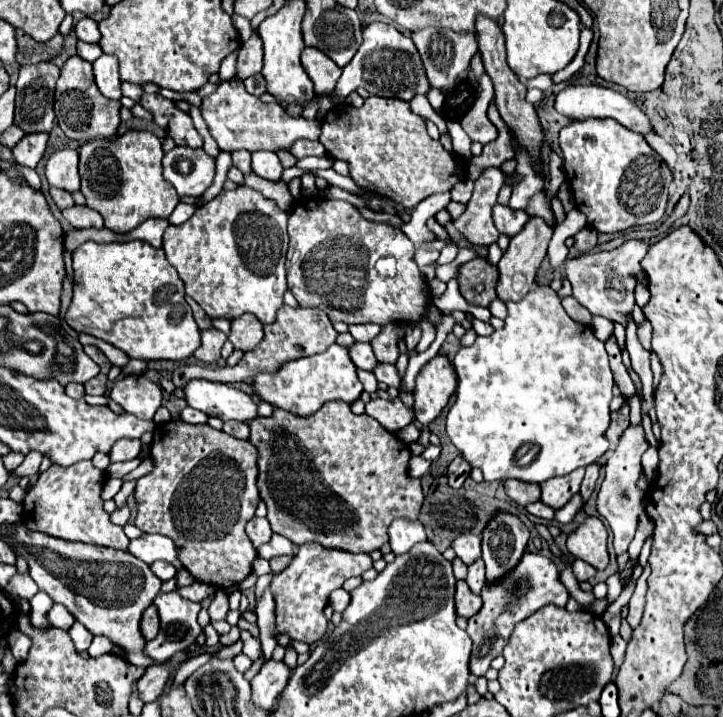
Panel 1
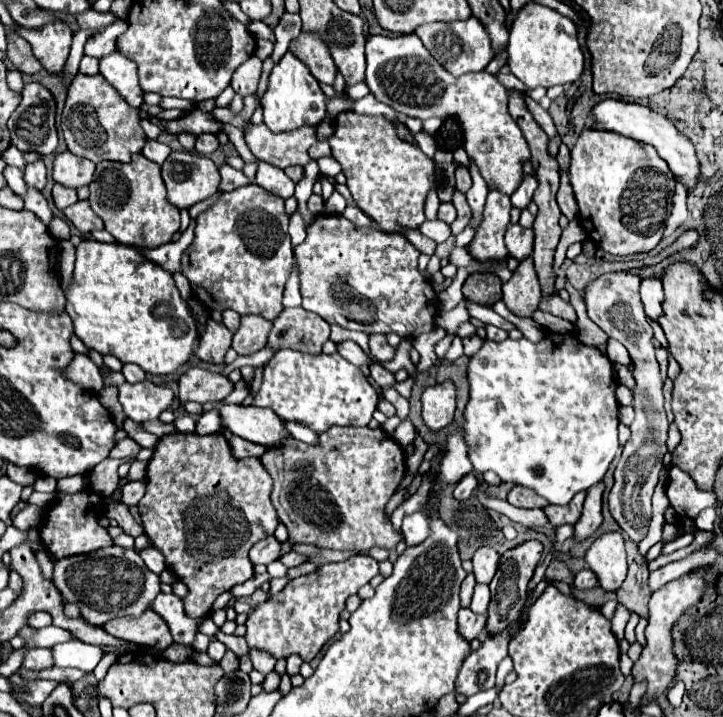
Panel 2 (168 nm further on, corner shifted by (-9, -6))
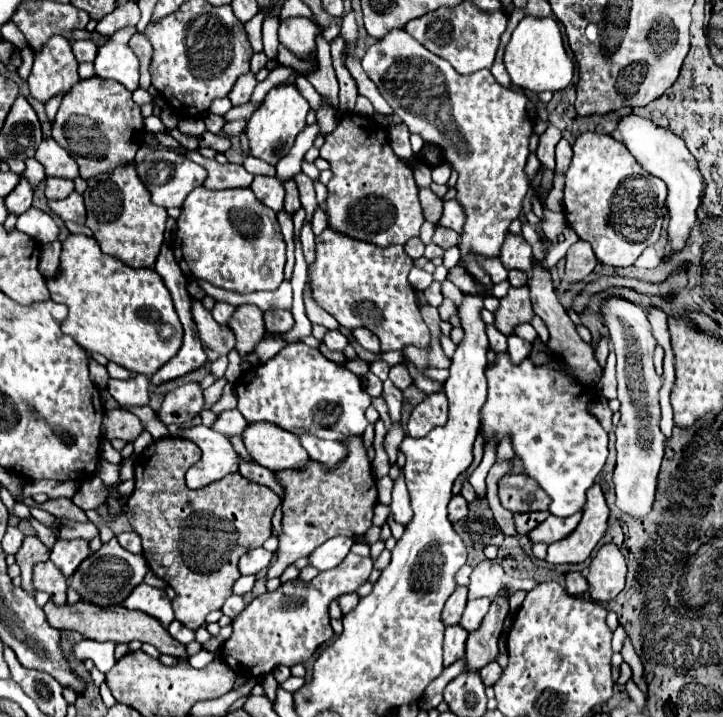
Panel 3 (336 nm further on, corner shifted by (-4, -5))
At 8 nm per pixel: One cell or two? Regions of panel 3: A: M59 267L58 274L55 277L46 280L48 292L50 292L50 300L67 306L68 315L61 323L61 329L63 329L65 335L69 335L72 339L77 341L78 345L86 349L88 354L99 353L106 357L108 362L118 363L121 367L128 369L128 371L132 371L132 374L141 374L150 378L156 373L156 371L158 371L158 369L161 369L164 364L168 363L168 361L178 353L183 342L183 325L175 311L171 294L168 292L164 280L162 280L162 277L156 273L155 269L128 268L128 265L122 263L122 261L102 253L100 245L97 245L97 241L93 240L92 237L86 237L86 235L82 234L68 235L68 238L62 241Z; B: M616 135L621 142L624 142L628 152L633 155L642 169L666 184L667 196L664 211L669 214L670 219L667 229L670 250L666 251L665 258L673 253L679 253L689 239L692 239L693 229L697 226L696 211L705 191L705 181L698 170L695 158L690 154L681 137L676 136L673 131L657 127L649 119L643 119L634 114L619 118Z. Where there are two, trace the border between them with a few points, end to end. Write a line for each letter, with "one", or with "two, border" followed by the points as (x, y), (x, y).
A: one
B: one

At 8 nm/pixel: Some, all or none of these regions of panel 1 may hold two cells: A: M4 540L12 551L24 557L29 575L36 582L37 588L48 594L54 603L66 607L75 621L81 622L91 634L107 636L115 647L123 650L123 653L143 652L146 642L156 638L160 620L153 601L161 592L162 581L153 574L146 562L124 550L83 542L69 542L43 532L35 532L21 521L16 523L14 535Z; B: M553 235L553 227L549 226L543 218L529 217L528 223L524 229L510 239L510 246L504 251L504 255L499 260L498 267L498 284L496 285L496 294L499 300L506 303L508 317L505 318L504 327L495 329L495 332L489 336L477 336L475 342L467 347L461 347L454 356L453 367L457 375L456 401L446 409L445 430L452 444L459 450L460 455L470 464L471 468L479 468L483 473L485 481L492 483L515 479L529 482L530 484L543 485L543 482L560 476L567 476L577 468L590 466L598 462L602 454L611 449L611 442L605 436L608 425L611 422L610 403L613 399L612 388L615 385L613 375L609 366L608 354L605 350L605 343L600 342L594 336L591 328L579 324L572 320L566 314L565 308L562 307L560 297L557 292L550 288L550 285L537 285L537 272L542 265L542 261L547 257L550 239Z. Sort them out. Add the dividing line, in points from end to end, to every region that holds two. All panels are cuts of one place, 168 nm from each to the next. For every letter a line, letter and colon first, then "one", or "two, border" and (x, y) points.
A: two, border (152, 605), (139, 617), (139, 631), (147, 640)
B: two, border (537, 286), (519, 300), (506, 303)

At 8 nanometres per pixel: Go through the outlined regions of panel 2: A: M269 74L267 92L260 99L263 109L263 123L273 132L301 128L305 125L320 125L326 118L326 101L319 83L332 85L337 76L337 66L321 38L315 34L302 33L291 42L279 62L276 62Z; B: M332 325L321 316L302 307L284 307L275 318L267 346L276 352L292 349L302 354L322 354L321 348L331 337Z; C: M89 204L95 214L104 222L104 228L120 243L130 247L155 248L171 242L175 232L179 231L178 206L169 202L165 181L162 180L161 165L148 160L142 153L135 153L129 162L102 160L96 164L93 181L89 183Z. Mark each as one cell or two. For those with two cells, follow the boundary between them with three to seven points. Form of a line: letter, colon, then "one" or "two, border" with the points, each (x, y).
A: two, border (289, 49), (307, 66), (310, 73), (319, 82)
B: one
C: one

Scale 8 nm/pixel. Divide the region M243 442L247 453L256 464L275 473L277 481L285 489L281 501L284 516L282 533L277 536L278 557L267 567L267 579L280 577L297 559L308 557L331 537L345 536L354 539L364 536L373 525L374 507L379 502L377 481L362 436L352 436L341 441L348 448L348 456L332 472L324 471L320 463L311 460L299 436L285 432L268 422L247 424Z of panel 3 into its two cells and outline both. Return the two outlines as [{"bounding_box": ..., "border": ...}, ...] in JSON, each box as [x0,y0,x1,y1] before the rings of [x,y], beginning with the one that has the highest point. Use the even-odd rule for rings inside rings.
[{"bounding_box":[243,421,311,474],"border":[[[265,421],[247,424],[243,442],[256,464],[275,474],[303,472],[307,468],[308,460],[311,460],[299,436]]]},{"bounding_box":[267,437,379,579],"border":[[[348,437],[341,443],[348,448],[348,456],[332,472],[324,471],[317,461],[308,460],[307,468],[304,468],[303,472],[287,471],[275,474],[277,481],[285,489],[281,501],[284,517],[282,533],[277,536],[278,557],[267,567],[267,579],[280,577],[297,559],[308,557],[331,537],[345,536],[354,539],[364,536],[373,525],[374,507],[379,502],[377,481],[363,444],[363,437]]]}]

